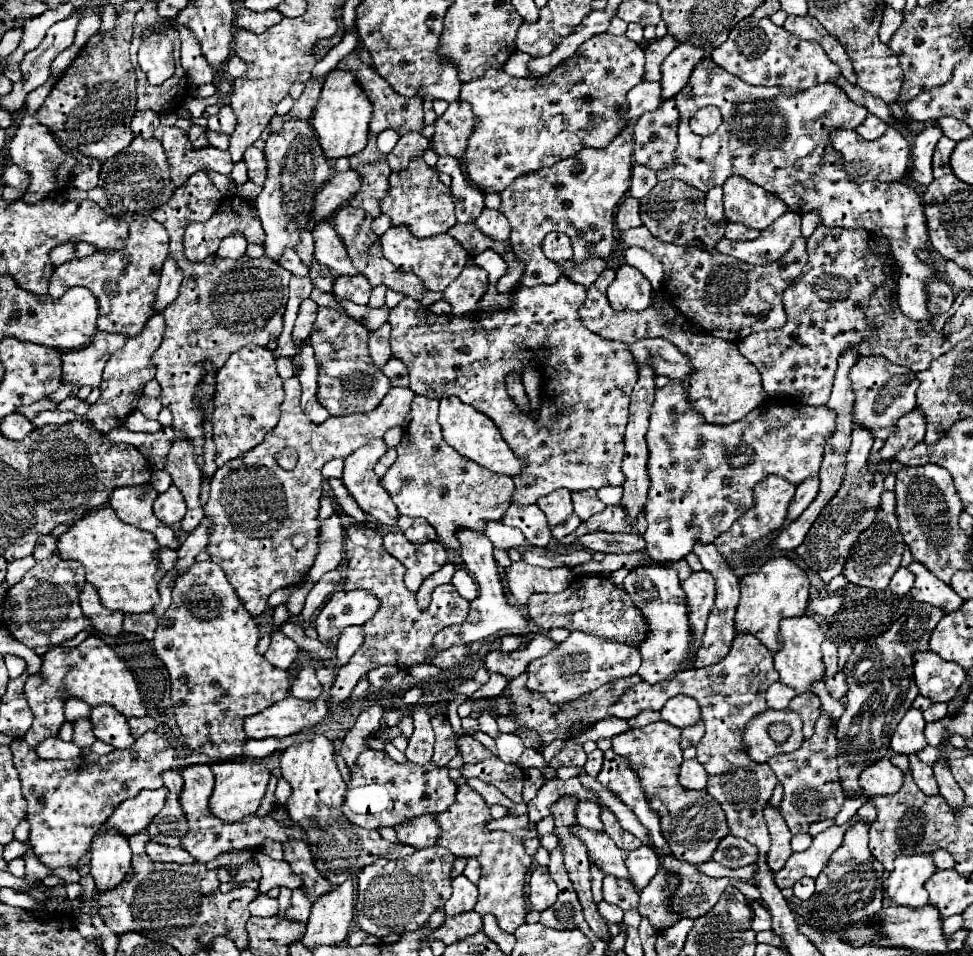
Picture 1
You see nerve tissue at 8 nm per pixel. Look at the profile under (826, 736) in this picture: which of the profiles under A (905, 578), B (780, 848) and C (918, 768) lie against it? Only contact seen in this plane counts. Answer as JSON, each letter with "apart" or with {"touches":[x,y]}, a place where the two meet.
{"A":"apart","B":{"touches":[785,821]},"C":"apart"}

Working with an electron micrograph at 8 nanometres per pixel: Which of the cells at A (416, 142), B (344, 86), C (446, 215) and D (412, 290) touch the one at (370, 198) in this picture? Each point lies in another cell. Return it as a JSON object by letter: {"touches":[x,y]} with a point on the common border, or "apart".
{"A":{"touches":[388,163]},"B":{"touches":[364,146]},"C":{"touches":[384,194]},"D":{"touches":[362,209]}}

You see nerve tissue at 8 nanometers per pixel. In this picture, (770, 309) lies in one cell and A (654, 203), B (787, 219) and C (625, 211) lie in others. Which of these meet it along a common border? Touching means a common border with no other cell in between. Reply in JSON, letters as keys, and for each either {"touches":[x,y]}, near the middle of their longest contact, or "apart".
{"A":{"touches":[696,246]},"B":{"touches":[757,264]},"C":{"touches":[631,227]}}

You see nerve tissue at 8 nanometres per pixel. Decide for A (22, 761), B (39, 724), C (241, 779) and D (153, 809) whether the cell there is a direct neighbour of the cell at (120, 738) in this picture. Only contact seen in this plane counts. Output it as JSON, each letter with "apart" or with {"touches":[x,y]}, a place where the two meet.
{"A":{"touches":[129,746]},"B":{"touches":[112,707]},"C":"apart","D":"apart"}

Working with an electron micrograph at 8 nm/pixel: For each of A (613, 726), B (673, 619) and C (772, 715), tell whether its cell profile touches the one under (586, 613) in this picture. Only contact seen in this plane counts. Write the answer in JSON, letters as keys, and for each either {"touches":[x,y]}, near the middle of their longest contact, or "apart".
{"A":"apart","B":{"touches":[640,611]},"C":"apart"}

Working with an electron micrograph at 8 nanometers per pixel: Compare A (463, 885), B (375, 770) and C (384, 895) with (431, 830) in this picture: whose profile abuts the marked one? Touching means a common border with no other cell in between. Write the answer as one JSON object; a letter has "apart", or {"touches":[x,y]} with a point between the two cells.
{"A":"apart","B":{"touches":[414,818]},"C":{"touches":[425,848]}}

